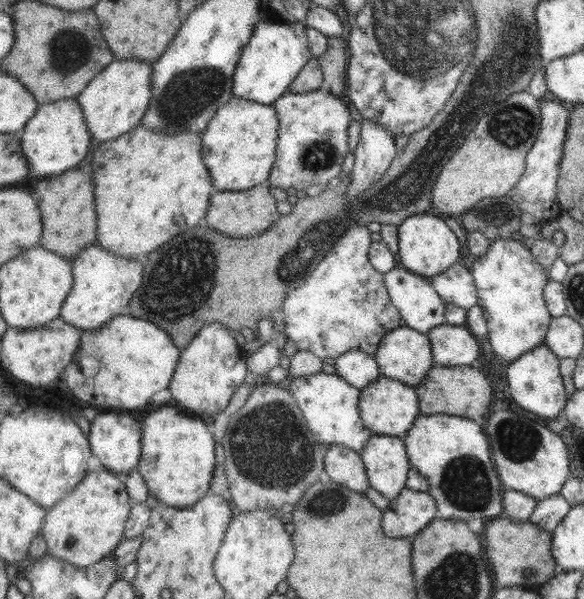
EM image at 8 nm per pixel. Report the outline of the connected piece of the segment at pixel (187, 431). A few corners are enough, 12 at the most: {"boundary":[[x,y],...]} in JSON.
{"boundary":[[148,412],[137,470],[149,496],[186,508],[210,492],[210,421]]}

